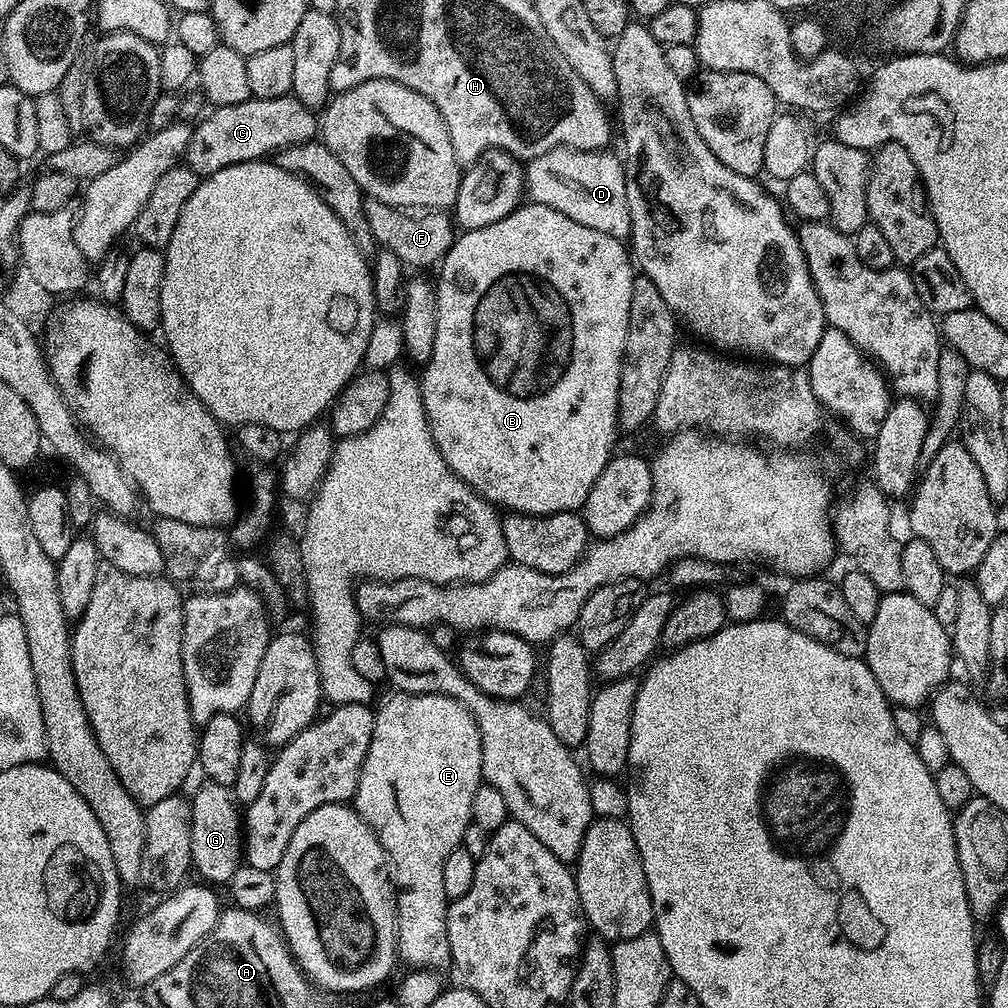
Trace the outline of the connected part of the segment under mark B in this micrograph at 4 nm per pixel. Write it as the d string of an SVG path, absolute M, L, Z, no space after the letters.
M528 202L492 225L461 231L438 271L440 281L437 279L434 284L438 298L438 335L434 338L434 354L430 354L430 362L423 365L420 389L432 437L446 466L483 500L500 510L520 512L524 516L553 516L583 509L590 486L598 482L598 474L602 474L614 455L612 443L620 422L620 359L624 357L626 330L630 326L630 290L634 275L634 260L625 241L590 230L590 226L582 226L582 222L574 222L574 218L558 214L558 210Z

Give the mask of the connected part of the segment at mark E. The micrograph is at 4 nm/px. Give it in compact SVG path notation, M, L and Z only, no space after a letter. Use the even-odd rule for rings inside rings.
M392 694L381 708L375 709L376 721L374 722L374 734L370 742L370 750L366 750L366 758L362 762L360 781L356 787L354 807L357 814L372 827L377 838L382 842L384 851L388 853L391 871L394 873L394 884L398 889L396 893L396 950L401 961L404 960L413 969L427 968L429 970L441 970L452 964L450 954L450 942L446 934L446 918L448 917L449 899L442 883L442 865L446 858L456 848L461 847L466 834L466 826L472 823L472 803L474 794L479 790L482 783L482 738L478 726L474 722L472 712L466 710L458 700L452 696L418 696L415 694Z

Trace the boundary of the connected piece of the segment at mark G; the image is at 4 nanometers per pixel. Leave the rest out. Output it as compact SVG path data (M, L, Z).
M201 783L201 788L190 796L192 825L190 826L190 854L192 868L200 871L209 885L227 885L234 870L242 863L242 812L227 784Z

